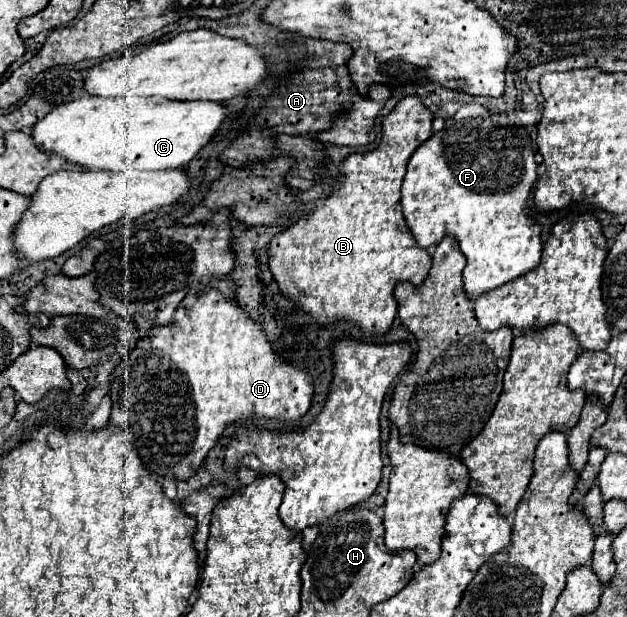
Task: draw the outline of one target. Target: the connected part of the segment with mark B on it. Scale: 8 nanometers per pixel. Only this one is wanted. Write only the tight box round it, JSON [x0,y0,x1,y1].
[269,95,433,333]

